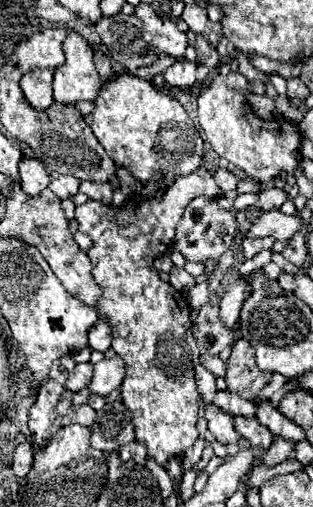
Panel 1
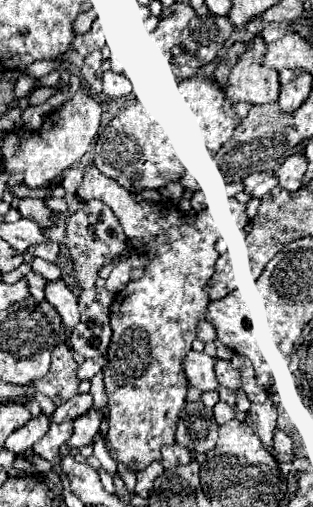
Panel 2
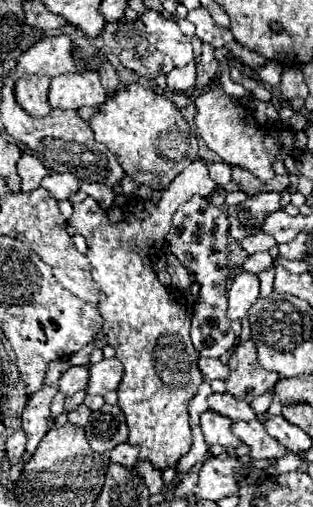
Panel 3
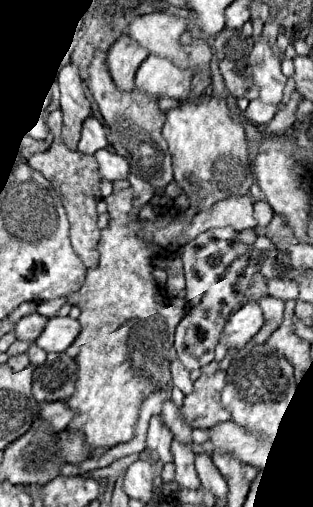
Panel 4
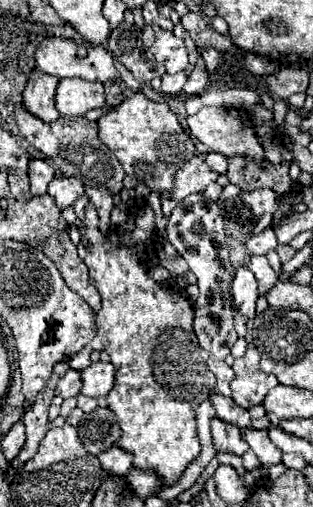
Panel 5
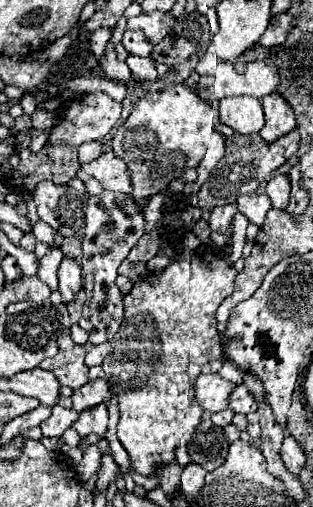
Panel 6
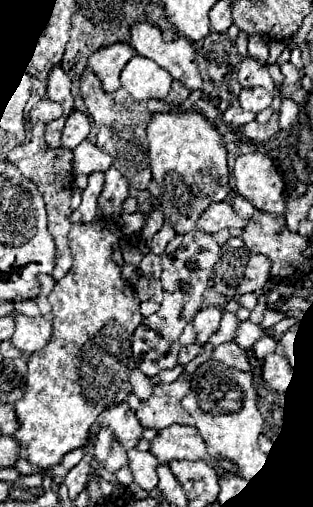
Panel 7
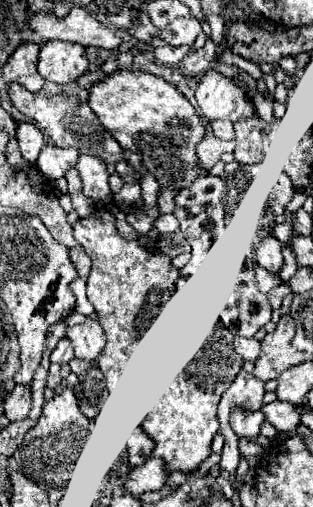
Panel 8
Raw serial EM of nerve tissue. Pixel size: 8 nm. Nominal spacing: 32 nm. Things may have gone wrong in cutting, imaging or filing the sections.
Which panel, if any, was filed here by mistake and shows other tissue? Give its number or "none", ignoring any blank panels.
none

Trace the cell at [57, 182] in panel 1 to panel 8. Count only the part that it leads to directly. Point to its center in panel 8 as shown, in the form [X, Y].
[54, 163]

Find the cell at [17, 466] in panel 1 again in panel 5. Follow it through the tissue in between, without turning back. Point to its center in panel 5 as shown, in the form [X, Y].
[14, 443]

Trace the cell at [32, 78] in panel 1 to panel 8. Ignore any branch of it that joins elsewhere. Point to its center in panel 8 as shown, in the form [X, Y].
[22, 69]

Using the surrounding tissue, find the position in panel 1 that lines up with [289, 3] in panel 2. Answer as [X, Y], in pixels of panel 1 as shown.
[44, 4]

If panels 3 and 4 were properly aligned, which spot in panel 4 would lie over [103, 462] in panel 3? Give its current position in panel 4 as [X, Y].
[35, 410]

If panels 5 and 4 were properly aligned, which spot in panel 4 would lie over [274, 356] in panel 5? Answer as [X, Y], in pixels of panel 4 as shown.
[241, 392]

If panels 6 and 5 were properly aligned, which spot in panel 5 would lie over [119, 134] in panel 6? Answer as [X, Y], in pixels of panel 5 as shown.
[187, 144]

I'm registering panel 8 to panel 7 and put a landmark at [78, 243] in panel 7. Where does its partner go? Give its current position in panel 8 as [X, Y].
[87, 237]

